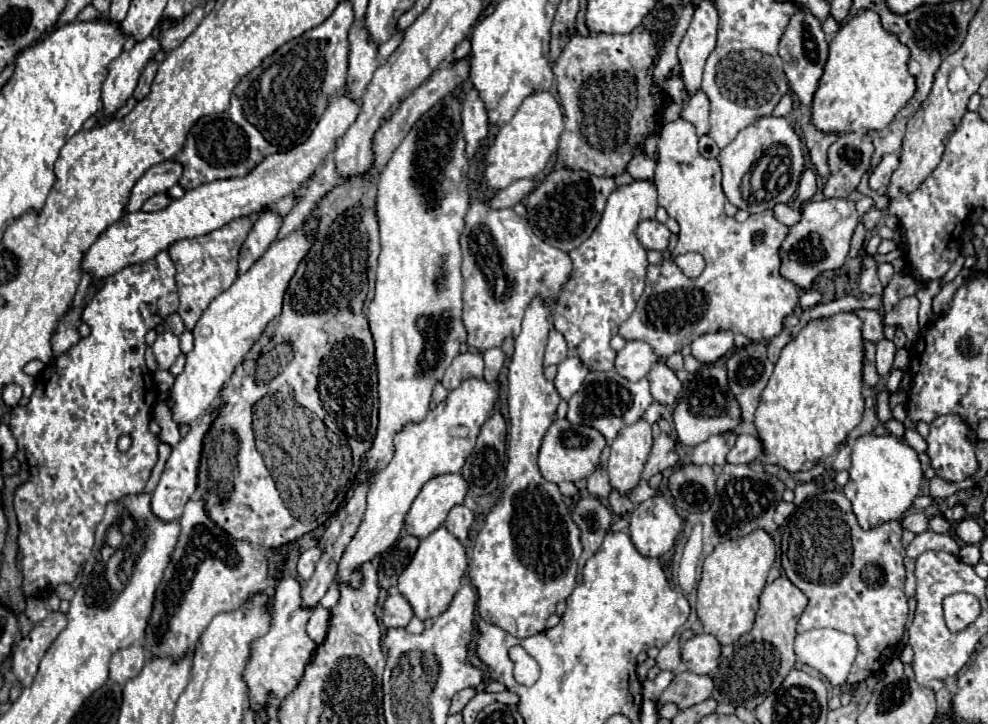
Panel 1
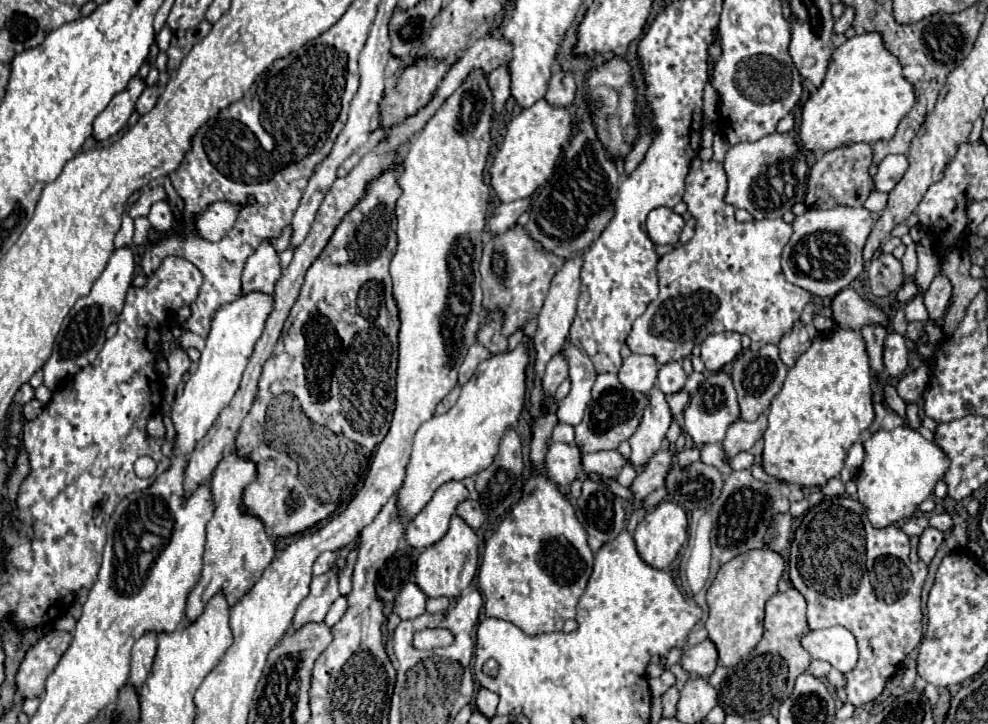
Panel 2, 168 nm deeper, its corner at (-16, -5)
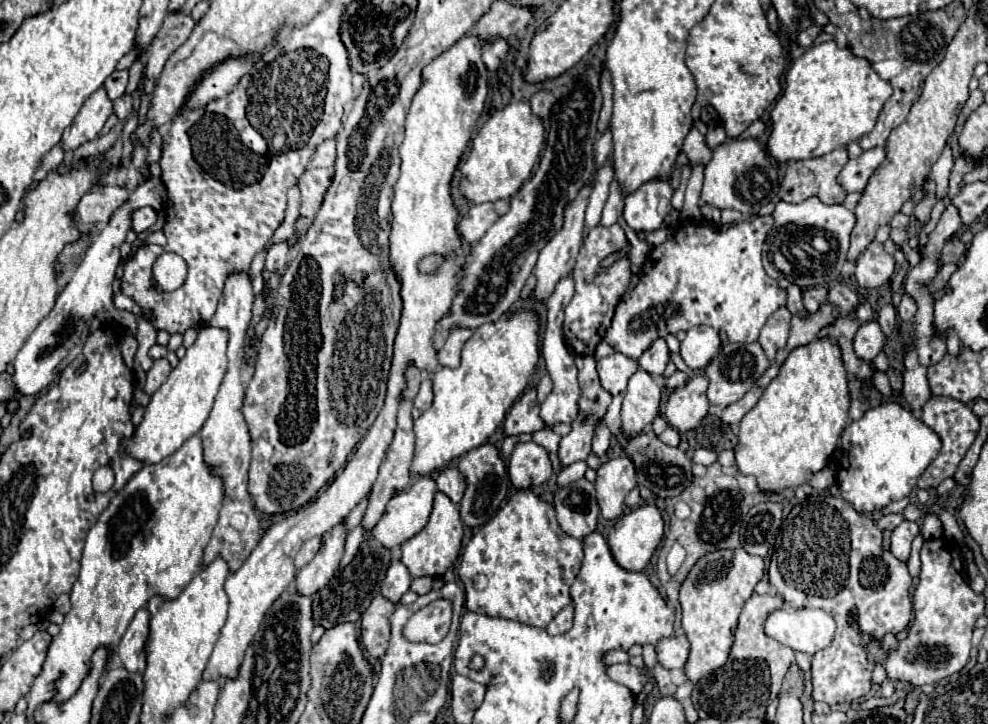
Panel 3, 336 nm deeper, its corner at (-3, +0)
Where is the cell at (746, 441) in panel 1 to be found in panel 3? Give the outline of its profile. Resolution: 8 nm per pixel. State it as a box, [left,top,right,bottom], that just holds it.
[693,448,717,464]

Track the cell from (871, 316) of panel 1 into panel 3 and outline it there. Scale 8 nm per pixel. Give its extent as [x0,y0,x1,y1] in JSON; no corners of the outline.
[803,288,827,312]

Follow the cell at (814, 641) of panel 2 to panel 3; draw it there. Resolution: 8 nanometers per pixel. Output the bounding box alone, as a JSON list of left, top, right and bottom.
[763,608,835,654]

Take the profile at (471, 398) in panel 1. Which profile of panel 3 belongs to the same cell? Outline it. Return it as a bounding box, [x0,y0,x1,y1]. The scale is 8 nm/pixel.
[411,308,539,476]

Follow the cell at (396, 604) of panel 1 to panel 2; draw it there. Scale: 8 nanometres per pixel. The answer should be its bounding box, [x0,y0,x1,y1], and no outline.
[394,583,426,621]

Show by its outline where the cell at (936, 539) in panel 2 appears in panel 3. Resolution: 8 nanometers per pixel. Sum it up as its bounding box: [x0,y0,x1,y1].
[889,520,919,560]

